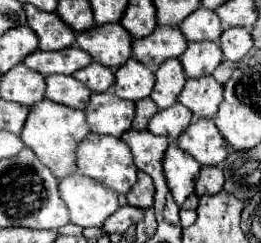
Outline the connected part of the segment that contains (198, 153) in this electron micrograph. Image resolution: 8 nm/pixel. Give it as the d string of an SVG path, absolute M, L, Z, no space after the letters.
M210 118L194 120L176 140L200 166L218 166L228 156L228 144L222 140L216 124Z

